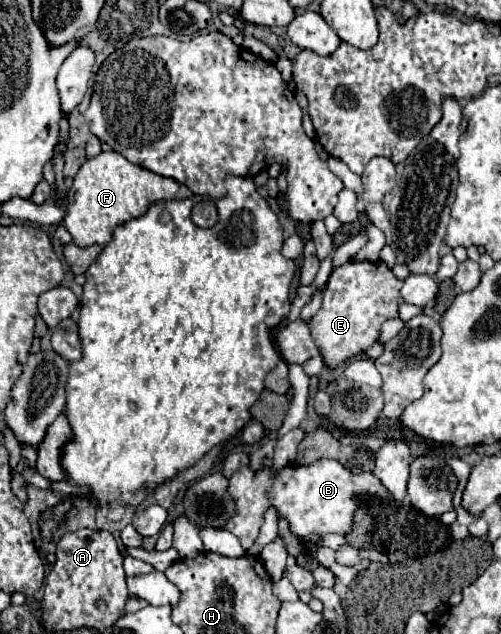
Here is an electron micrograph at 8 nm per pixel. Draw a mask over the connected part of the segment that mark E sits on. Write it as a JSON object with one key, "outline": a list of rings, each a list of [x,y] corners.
{"outline":[[[348,261],[336,271],[332,271],[328,279],[328,291],[322,299],[322,307],[310,321],[312,339],[328,367],[338,367],[338,363],[342,363],[344,359],[364,353],[378,341],[380,325],[386,319],[398,317],[398,305],[402,303],[400,287],[402,281],[396,279],[382,261]]]}

